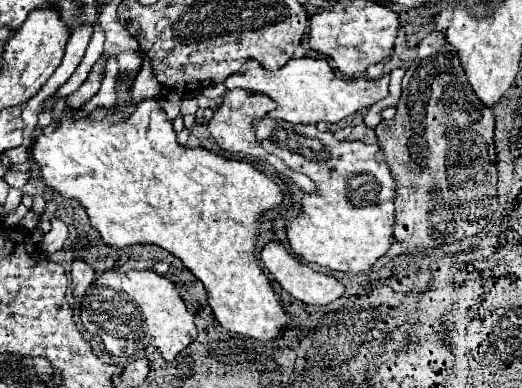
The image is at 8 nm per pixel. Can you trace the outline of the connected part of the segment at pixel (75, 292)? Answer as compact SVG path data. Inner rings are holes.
M86 262L72 264L72 296L76 298L76 302L80 302L80 298L84 296L86 288L94 282L94 278L98 278L98 274L94 274L94 270Z

